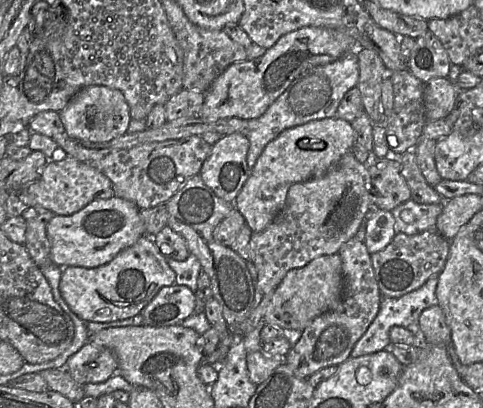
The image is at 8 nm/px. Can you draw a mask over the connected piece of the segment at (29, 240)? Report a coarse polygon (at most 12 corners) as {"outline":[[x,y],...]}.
{"outline":[[29,206],[26,247],[38,267],[50,262],[47,224],[55,214]]}

